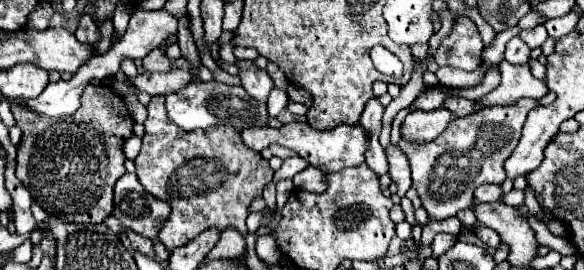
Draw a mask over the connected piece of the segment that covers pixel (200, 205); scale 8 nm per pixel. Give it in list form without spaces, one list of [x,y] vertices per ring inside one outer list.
[[[163,96],[151,98],[143,148],[135,158],[137,178],[143,188],[171,206],[171,214],[159,230],[157,240],[165,244],[167,250],[173,250],[185,246],[209,228],[217,228],[221,234],[229,226],[241,236],[247,236],[245,220],[249,206],[255,198],[261,198],[263,188],[273,178],[269,162],[241,142],[237,128],[215,126],[213,130],[181,130],[169,122],[163,102]]]

